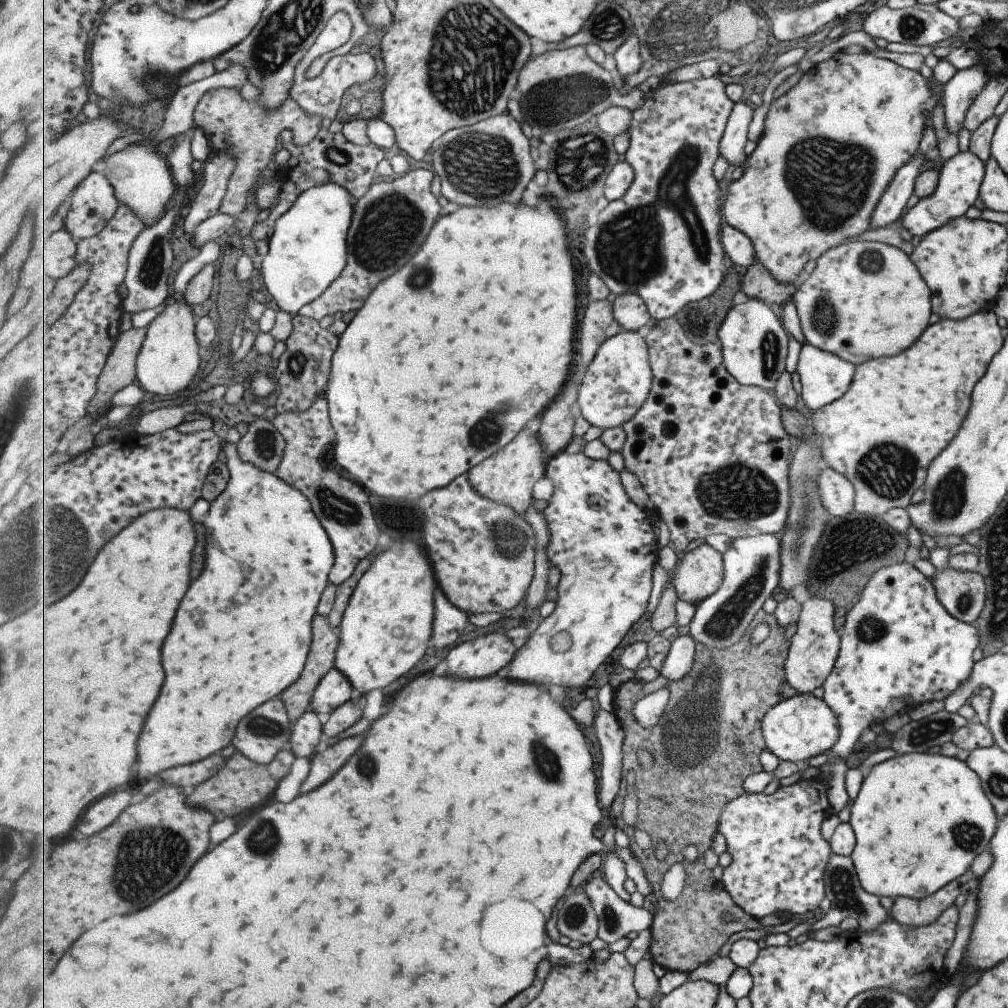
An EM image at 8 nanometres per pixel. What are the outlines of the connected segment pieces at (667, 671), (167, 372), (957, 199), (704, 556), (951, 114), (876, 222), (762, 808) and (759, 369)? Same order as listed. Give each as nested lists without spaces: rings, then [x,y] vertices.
[[[689,634],[675,639],[659,674],[672,681],[680,681],[691,673],[695,662],[695,641]]]
[[[176,297],[176,300],[165,306],[165,308],[147,325],[148,331],[145,342],[136,362],[136,373],[140,385],[148,392],[157,396],[175,396],[183,392],[185,388],[190,388],[199,376],[201,368],[200,342],[196,333],[197,317],[193,314],[194,307],[183,297]]]
[[[969,150],[958,151],[951,158],[941,161],[935,190],[928,197],[919,199],[912,207],[909,207],[901,218],[901,226],[912,236],[924,237],[925,234],[938,229],[952,218],[964,215],[978,196],[983,175],[983,163]]]
[[[706,542],[681,555],[672,585],[681,600],[696,606],[723,586],[724,574],[724,553]]]
[[[981,64],[971,65],[956,73],[942,86],[940,104],[948,132],[957,134],[973,99],[992,76]]]
[[[915,154],[913,158],[896,170],[876,202],[876,207],[872,210],[868,230],[889,227],[889,224],[893,224],[901,216],[901,212],[905,210],[907,199],[912,195],[922,161],[925,161],[922,155]]]
[[[798,780],[767,796],[743,793],[725,807],[718,832],[727,839],[732,863],[724,869],[721,884],[756,919],[779,912],[805,914],[819,906],[823,870],[831,854],[819,832],[829,808],[826,790],[825,784]]]
[[[749,298],[748,301],[733,306],[718,335],[719,344],[723,346],[725,364],[741,384],[775,390],[778,380],[785,372],[789,336],[781,319],[768,303],[758,298]]]

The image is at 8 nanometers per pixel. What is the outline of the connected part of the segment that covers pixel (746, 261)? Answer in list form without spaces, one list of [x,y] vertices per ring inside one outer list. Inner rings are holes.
[[[729,223],[722,226],[722,242],[732,264],[749,268],[757,260],[752,238]]]

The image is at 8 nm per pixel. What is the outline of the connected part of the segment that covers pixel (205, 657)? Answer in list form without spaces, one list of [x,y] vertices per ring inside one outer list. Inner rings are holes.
[[[224,442],[224,458],[230,468],[230,481],[225,492],[215,502],[210,503],[207,530],[207,566],[205,572],[193,582],[185,602],[181,602],[181,610],[177,612],[177,622],[173,624],[173,634],[169,634],[165,642],[165,690],[161,690],[161,702],[153,706],[153,714],[149,714],[149,726],[145,726],[145,734],[141,736],[141,754],[136,762],[135,779],[148,781],[173,767],[185,766],[203,760],[232,744],[239,722],[267,701],[279,698],[292,684],[295,684],[304,673],[308,664],[308,656],[313,644],[313,625],[318,614],[318,606],[324,596],[324,590],[330,583],[330,573],[336,564],[336,550],[332,539],[320,518],[313,512],[310,500],[299,489],[287,484],[276,473],[262,471],[253,463],[245,462],[238,453],[238,443]]]

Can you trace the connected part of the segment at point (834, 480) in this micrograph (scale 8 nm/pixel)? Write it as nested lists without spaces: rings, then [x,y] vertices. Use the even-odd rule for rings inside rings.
[[[826,466],[816,481],[820,501],[831,517],[840,517],[853,510],[853,486],[843,475]]]

